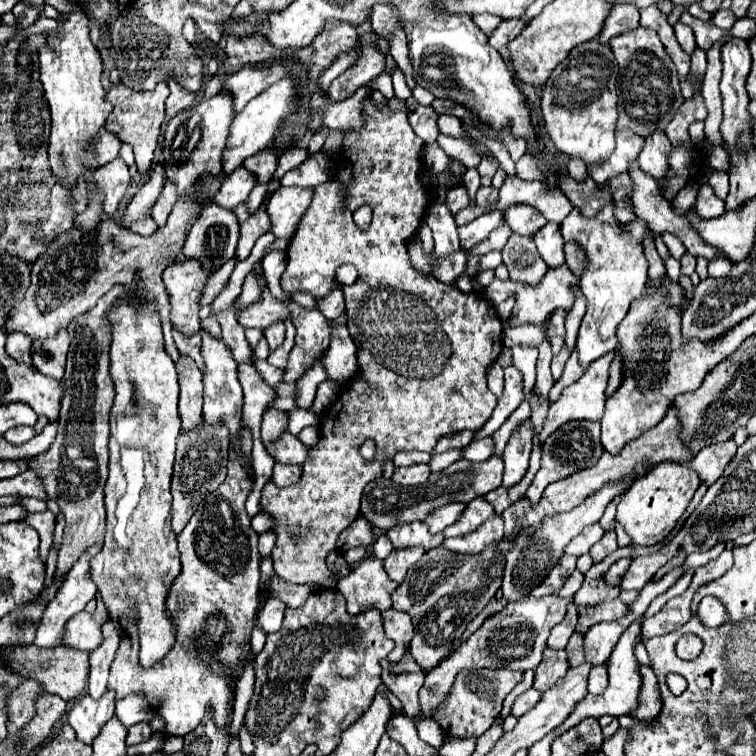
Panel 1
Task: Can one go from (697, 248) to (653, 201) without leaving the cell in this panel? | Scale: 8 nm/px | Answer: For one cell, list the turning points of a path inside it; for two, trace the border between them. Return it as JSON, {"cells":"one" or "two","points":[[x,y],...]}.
{"cells":"one","points":[[696,246],[653,214]]}

